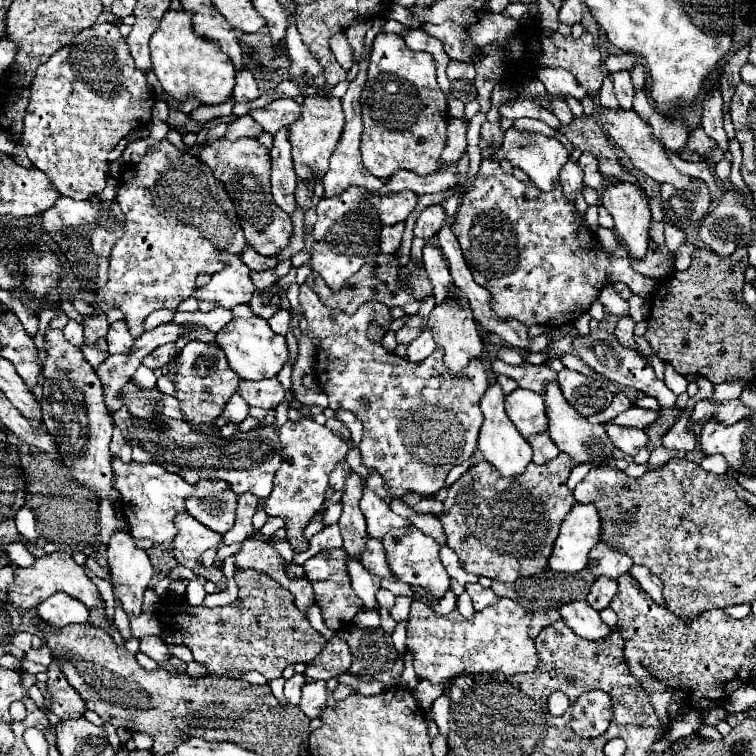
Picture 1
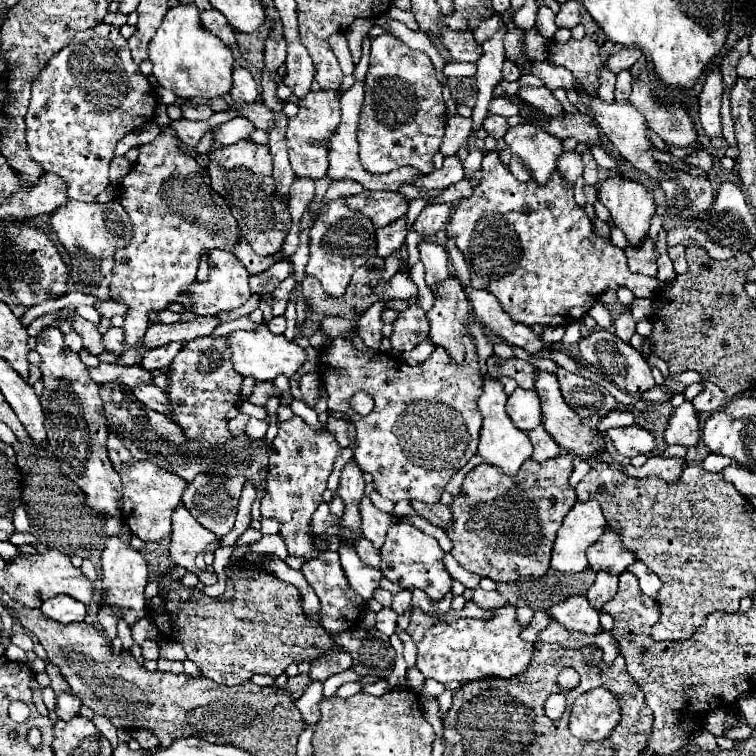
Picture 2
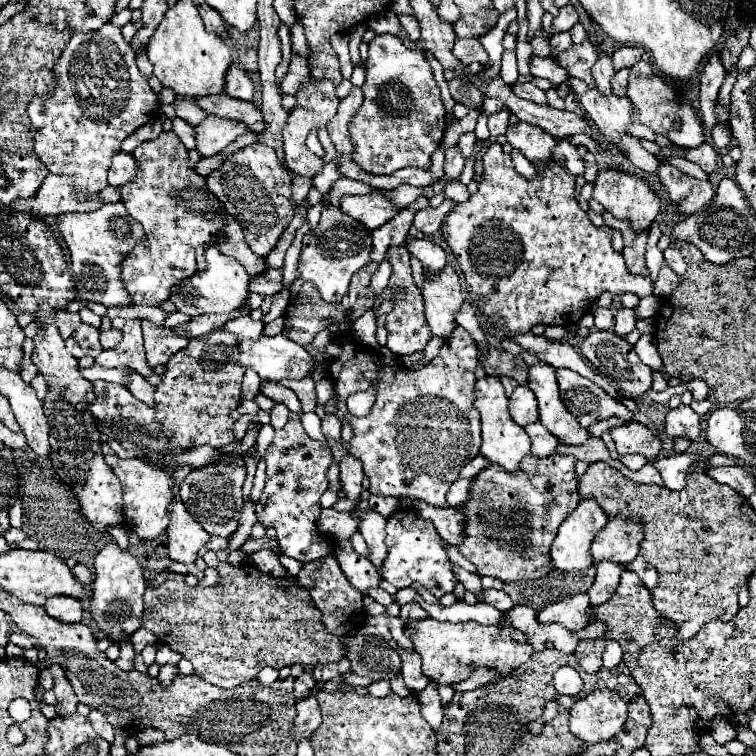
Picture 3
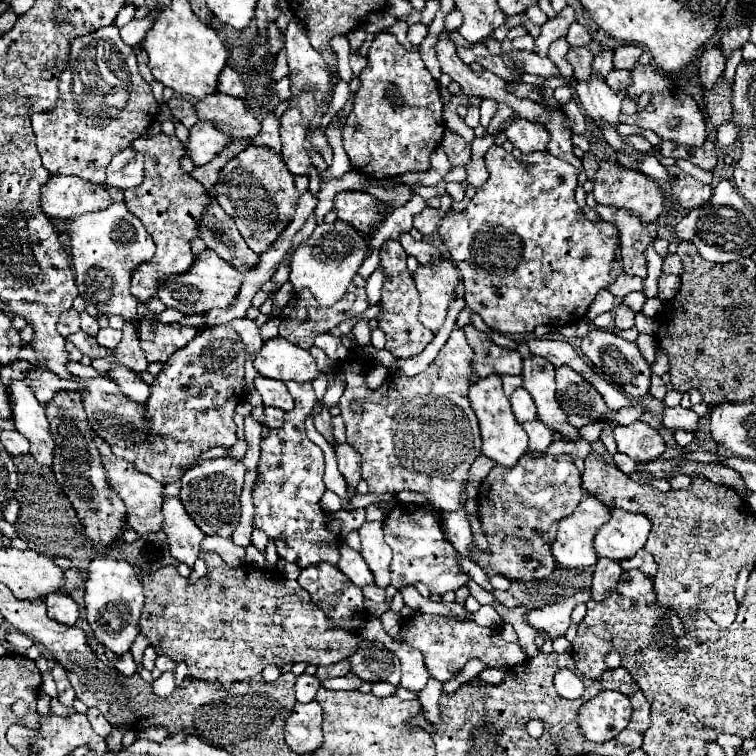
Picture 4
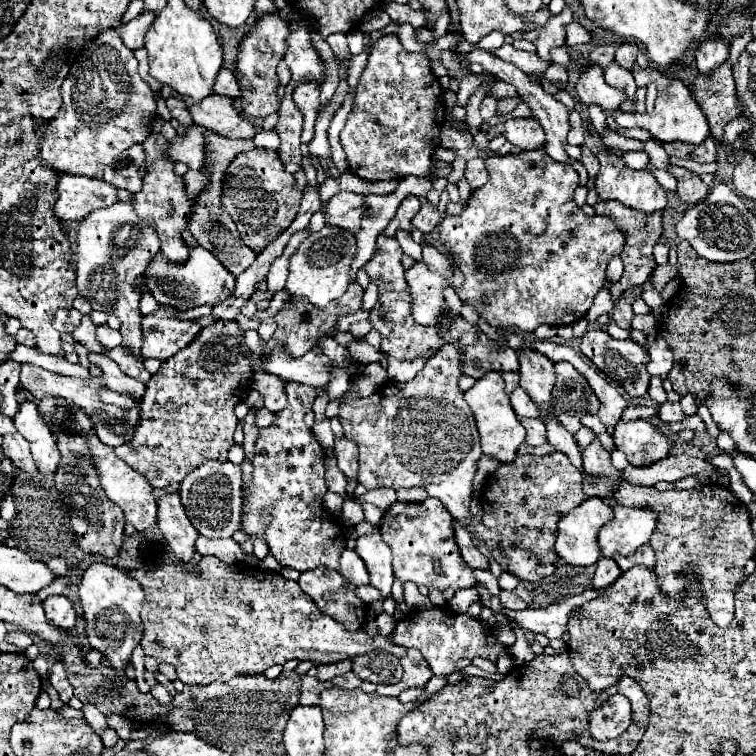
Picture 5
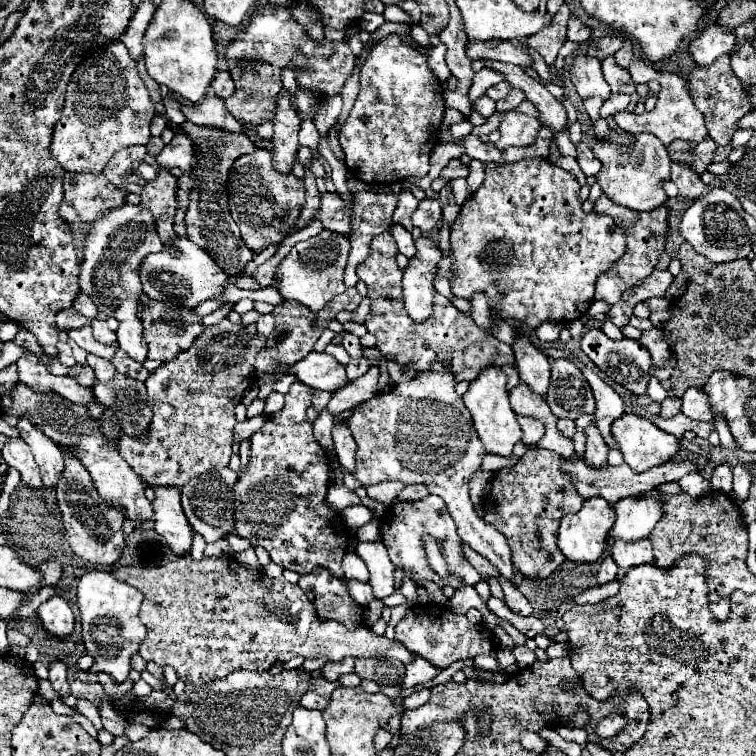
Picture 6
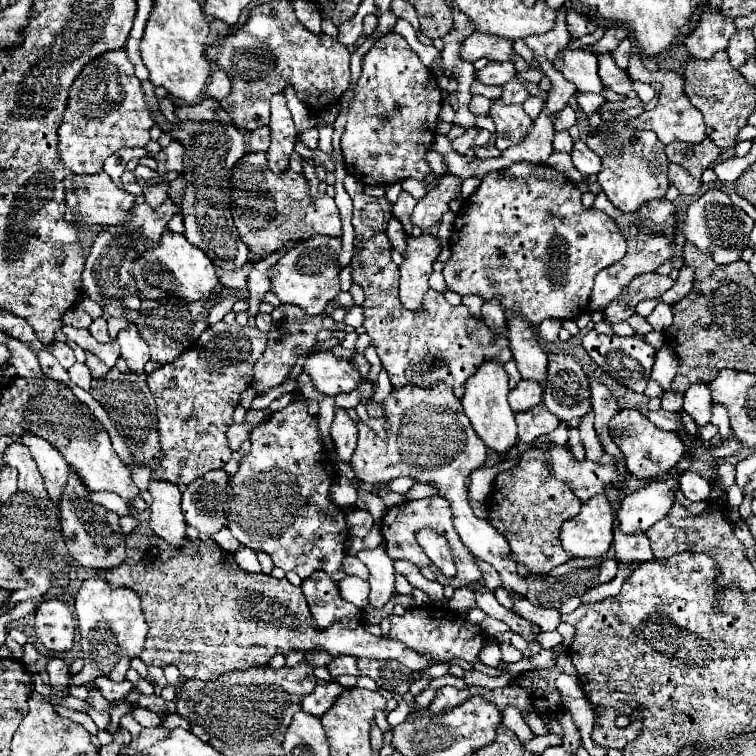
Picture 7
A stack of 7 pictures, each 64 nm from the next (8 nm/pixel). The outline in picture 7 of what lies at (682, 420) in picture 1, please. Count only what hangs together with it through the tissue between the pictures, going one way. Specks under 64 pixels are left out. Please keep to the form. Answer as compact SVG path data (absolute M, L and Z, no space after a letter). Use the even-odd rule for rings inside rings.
M674 390L664 392L664 396L662 396L662 410L666 410L666 412L680 412L682 410L682 398L684 398L682 392L674 392Z

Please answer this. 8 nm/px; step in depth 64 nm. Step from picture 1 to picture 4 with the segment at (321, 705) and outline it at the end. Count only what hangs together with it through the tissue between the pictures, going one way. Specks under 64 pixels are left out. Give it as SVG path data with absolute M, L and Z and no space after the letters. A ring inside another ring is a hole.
M318 700L308 704L296 702L292 714L286 720L286 742L298 754L314 754L322 742L322 708Z

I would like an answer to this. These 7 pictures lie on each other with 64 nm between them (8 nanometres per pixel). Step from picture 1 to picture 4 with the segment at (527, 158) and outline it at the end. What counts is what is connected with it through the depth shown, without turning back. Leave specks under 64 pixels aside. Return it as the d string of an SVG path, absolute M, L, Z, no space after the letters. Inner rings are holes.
M516 118L506 130L504 134L508 136L508 140L520 148L522 154L532 154L532 152L544 152L546 144L548 144L548 130L542 124L536 122L528 122L522 118Z

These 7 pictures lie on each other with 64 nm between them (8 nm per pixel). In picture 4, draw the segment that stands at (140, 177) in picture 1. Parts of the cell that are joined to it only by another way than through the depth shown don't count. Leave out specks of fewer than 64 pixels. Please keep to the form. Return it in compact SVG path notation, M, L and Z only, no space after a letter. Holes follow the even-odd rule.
M160 132L152 138L138 138L132 142L132 146L144 156L144 180L140 186L124 190L124 204L138 220L142 220L156 244L152 260L148 264L140 264L140 268L132 272L130 280L130 292L138 298L138 302L146 304L156 296L156 288L160 288L158 284L192 268L196 258L190 242L192 238L200 236L196 224L200 222L200 216L204 216L204 208L208 208L208 200L212 200L212 196L198 180L180 168L180 158L186 150L176 136L166 136ZM132 322L124 324L122 330L124 330L124 338L112 350L112 354L92 360L92 366L100 372L106 372L108 368L114 368L114 366L126 366L134 372L146 372L148 360L144 356L144 350L140 348L140 338L138 338L136 324L132 324Z

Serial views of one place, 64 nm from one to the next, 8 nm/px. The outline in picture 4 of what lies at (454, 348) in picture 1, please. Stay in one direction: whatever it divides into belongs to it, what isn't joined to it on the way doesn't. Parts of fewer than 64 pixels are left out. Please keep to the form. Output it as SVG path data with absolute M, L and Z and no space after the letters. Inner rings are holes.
M442 258L436 266L418 266L412 276L420 292L420 322L432 332L438 332L444 326L450 302L456 298L456 286L460 282L458 268Z

